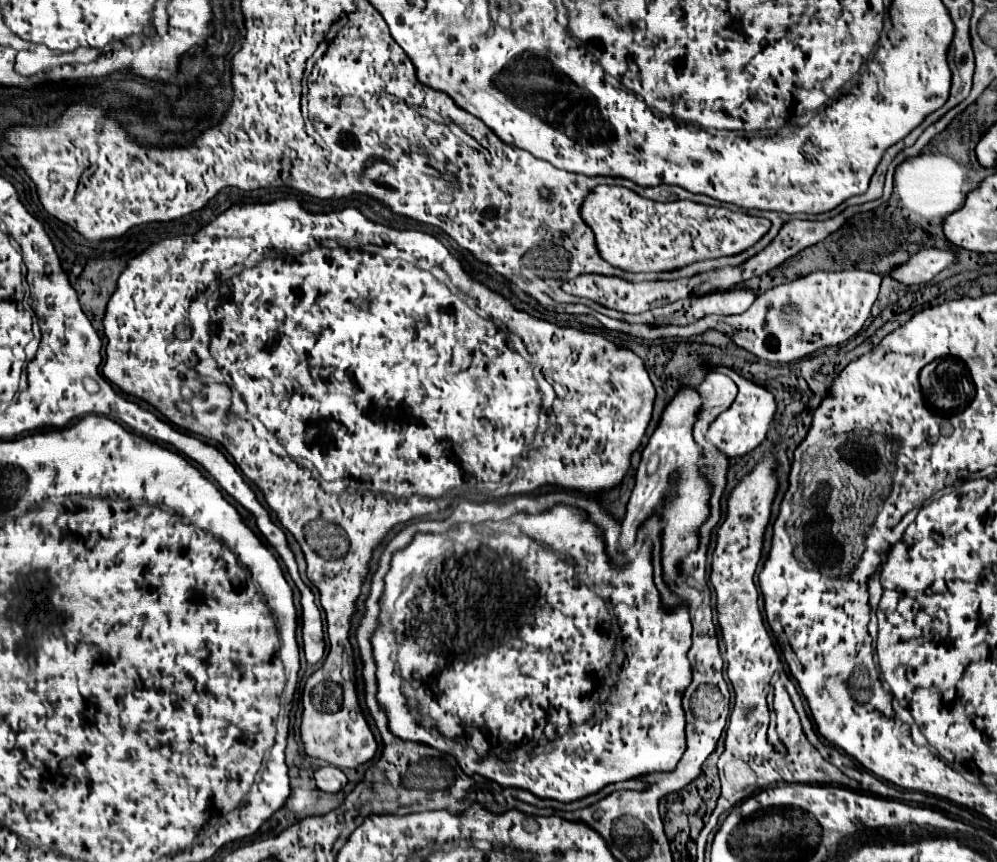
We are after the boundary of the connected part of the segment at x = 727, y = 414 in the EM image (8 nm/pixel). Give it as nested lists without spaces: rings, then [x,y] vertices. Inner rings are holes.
[[[716,367],[714,371],[720,371],[720,373],[732,377],[732,381],[736,385],[740,385],[740,391],[738,391],[738,397],[732,403],[732,407],[726,409],[722,415],[718,415],[718,419],[714,419],[714,423],[710,423],[708,433],[706,433],[706,439],[710,443],[714,443],[728,459],[732,459],[736,455],[746,455],[746,453],[750,453],[752,449],[756,449],[766,439],[766,433],[770,429],[770,423],[772,423],[772,417],[776,413],[774,397],[764,387],[760,387],[760,385],[756,385],[756,383],[740,377],[732,369]]]

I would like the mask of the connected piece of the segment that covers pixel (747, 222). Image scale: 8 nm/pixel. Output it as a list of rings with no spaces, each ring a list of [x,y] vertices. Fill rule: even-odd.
[[[598,185],[586,197],[588,199],[582,201],[582,219],[586,219],[586,225],[594,231],[598,253],[602,255],[606,263],[622,271],[630,271],[630,273],[674,271],[674,269],[692,265],[696,261],[736,255],[752,247],[762,235],[768,233],[771,227],[768,219],[752,217],[746,213],[736,213],[726,207],[710,207],[710,205],[700,205],[694,201],[672,201],[672,203],[650,201],[626,187],[616,187],[616,185]]]

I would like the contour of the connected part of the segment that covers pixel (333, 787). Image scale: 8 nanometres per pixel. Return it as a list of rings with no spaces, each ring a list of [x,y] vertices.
[[[328,765],[328,767],[322,767],[322,769],[314,771],[314,781],[316,781],[316,787],[320,791],[338,793],[346,785],[348,779],[346,779],[346,775],[340,769]]]

